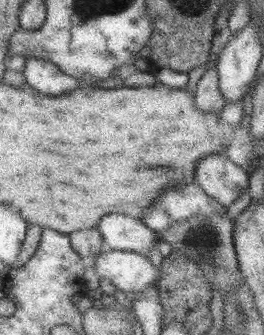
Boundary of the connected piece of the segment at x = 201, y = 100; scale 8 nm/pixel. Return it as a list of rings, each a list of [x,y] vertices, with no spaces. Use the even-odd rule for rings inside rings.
[[[208,68],[200,77],[193,93],[193,107],[209,115],[218,114],[225,107],[225,98],[218,89],[218,77],[214,68]]]

